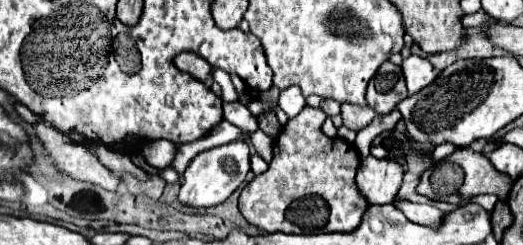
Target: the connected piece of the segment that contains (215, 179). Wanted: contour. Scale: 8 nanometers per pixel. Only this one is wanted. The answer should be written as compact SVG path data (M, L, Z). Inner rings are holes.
M237 139L227 145L203 151L191 161L187 171L183 173L179 201L191 207L211 207L223 203L245 181L249 169L249 145L245 143L245 139Z

